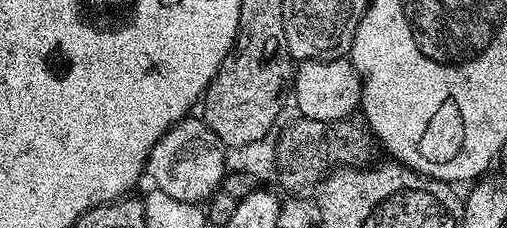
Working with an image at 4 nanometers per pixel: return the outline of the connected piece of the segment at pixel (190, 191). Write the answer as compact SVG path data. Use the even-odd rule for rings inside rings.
M190 115L168 129L159 143L151 147L149 158L145 161L145 173L153 180L152 184L163 191L163 195L171 195L171 199L192 205L205 203L226 175L224 152L226 150L214 137L209 124L200 116Z

